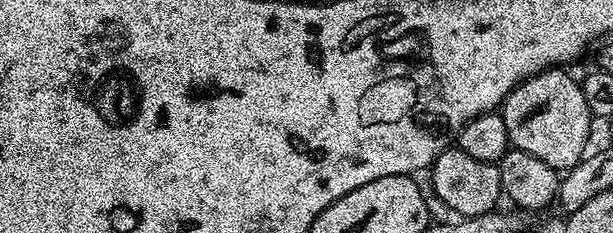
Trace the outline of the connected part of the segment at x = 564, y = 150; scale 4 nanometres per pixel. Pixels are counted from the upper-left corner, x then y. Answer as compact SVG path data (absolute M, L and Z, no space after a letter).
M567 69L542 71L518 83L503 102L501 114L505 121L505 129L509 129L511 147L517 151L529 153L529 157L537 157L537 161L545 161L553 170L566 173L577 166L588 154L587 142L591 139L591 123L593 116L589 105L585 105L585 93L580 80L574 79Z

